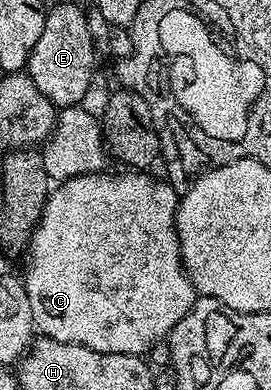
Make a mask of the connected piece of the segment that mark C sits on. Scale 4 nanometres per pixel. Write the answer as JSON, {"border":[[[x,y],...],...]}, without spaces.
{"border":[[[103,169],[90,174],[72,176],[70,179],[59,182],[49,192],[42,209],[42,216],[39,217],[34,234],[24,250],[25,287],[35,328],[45,338],[55,339],[61,343],[75,343],[100,353],[124,353],[146,357],[161,339],[163,342],[169,336],[170,330],[192,309],[196,298],[193,281],[186,275],[186,270],[182,266],[181,245],[177,235],[176,215],[180,195],[178,191],[174,192],[173,182],[165,178],[157,179],[156,176],[150,175],[154,173],[147,173],[142,169],[126,169],[123,170],[123,175],[109,175],[108,172],[109,170]]]}

